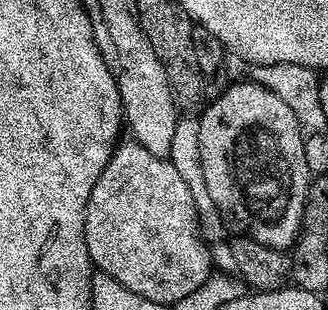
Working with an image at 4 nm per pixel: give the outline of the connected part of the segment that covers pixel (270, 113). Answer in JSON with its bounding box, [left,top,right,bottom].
[198,81,312,250]

